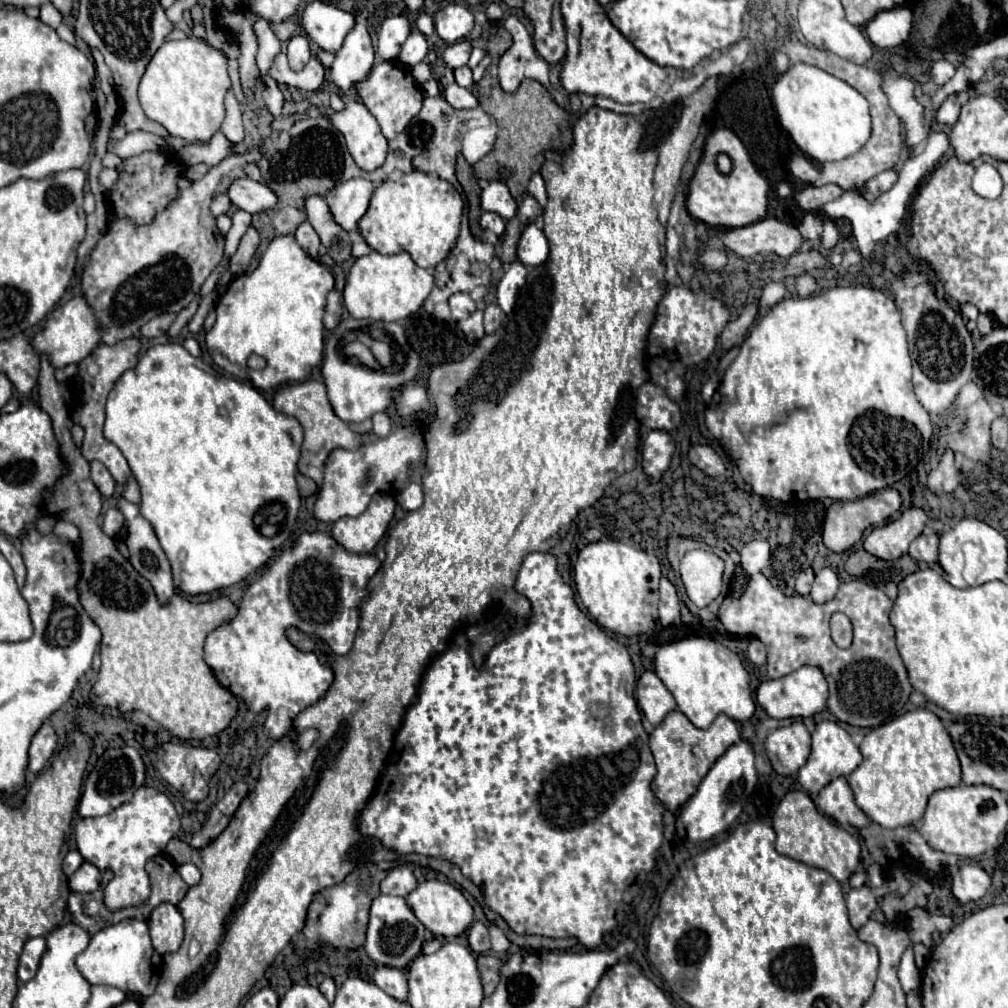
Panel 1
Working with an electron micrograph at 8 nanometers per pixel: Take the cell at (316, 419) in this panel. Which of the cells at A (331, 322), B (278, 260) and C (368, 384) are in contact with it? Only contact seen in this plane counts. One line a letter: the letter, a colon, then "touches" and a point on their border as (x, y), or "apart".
A: apart
B: touches (289, 383)
C: touches (331, 404)

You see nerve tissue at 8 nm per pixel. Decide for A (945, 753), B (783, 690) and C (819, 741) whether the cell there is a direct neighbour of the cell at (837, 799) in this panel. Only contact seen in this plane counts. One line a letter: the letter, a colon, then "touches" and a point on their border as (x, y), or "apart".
A: touches (855, 800)
B: apart
C: touches (829, 782)

